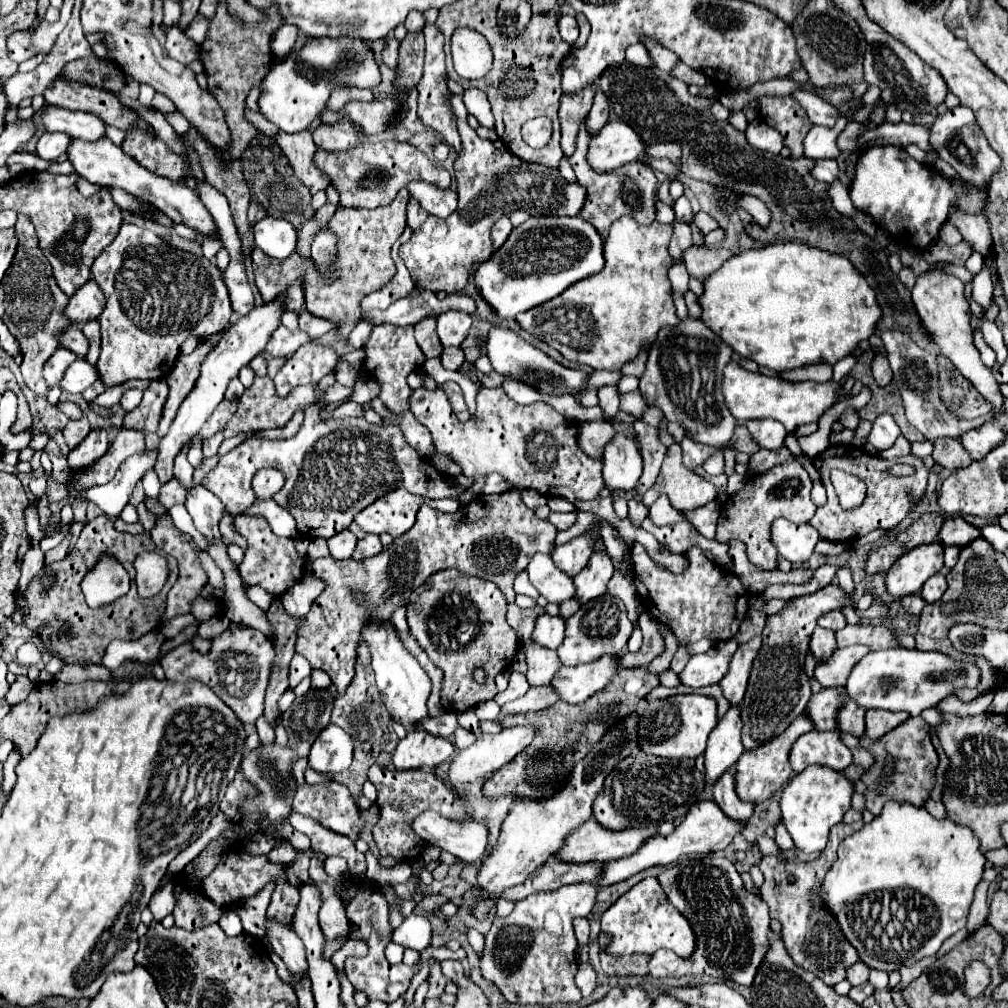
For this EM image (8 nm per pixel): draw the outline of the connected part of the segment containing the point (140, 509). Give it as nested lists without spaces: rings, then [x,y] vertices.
[[[144,502],[140,503],[137,506],[137,513],[138,513],[138,522],[140,522],[144,529],[147,531],[151,531],[151,529],[155,525],[155,517],[151,514],[151,512],[145,508]]]

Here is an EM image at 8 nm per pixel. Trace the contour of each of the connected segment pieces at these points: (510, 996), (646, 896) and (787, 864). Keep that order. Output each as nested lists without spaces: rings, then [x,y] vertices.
[[[573,883],[563,885],[555,891],[541,891],[535,895],[525,897],[523,901],[515,903],[515,909],[507,917],[495,917],[493,927],[485,937],[485,953],[481,957],[481,973],[485,979],[493,981],[503,997],[511,1003],[523,1003],[523,1005],[553,1005],[553,1003],[577,1003],[581,999],[581,993],[573,981],[577,971],[577,939],[573,933],[571,921],[581,915],[589,915],[595,901],[597,901],[597,885],[593,883]]]
[[[647,877],[631,887],[625,895],[621,895],[603,915],[601,915],[601,931],[613,935],[609,943],[609,953],[625,955],[625,953],[647,953],[653,955],[657,949],[671,949],[679,957],[689,957],[693,953],[693,929],[689,929],[689,921],[673,909],[671,901],[665,897],[657,877]]]
[[[839,823],[837,827],[833,827],[827,847],[821,851],[821,857],[815,861],[779,861],[777,857],[763,857],[759,863],[759,869],[765,875],[765,883],[761,885],[761,897],[769,905],[771,917],[781,923],[781,937],[787,953],[799,967],[809,969],[825,985],[831,985],[831,987],[845,979],[845,969],[857,963],[859,957],[855,949],[845,941],[845,937],[841,937],[841,931],[837,929],[837,923],[833,921],[833,917],[829,917],[829,913],[815,911],[815,909],[811,913],[809,893],[813,885],[819,885],[823,881],[825,873],[835,863],[841,841],[851,833],[859,831],[861,825],[863,823],[853,823],[853,825]]]

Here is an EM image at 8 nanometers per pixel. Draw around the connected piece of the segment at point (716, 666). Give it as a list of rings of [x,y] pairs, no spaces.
[[[729,639],[729,641],[717,643],[717,647],[705,651],[705,653],[693,655],[689,659],[687,667],[683,669],[683,673],[679,675],[681,683],[689,685],[693,689],[717,685],[727,675],[735,649],[737,649],[737,641]]]

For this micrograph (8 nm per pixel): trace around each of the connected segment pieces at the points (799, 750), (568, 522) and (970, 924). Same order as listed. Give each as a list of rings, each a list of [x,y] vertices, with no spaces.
[[[813,729],[795,741],[789,761],[795,773],[801,773],[809,765],[827,765],[831,769],[843,771],[851,765],[851,753],[837,731]]]
[[[577,509],[571,513],[551,513],[549,521],[557,527],[557,529],[569,529],[577,523]]]
[[[982,879],[976,886],[974,891],[974,899],[970,907],[967,918],[966,929],[969,933],[973,933],[984,925],[989,915],[989,907],[987,903],[987,892],[990,882]]]

